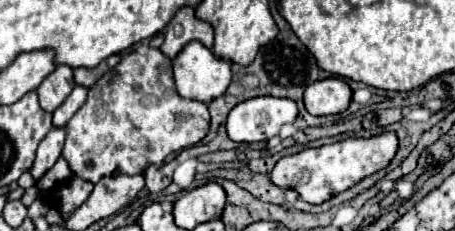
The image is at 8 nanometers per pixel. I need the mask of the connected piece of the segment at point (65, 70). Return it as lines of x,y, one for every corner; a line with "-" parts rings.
57,66
37,88
39,104
45,112
53,112
75,88
73,70
69,66

